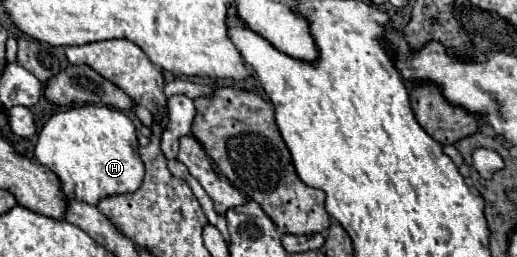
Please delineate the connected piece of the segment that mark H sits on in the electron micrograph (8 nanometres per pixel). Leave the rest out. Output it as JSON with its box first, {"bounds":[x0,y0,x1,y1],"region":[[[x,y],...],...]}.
{"bounds":[35,105,145,205],"region":[[[83,105],[59,111],[43,125],[35,145],[35,157],[41,165],[55,171],[69,199],[97,205],[105,197],[133,193],[141,187],[145,167],[137,149],[135,127],[123,111]]]}

